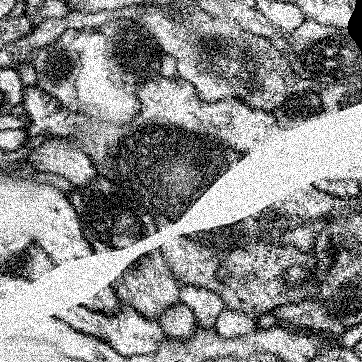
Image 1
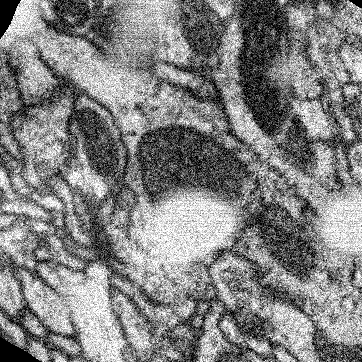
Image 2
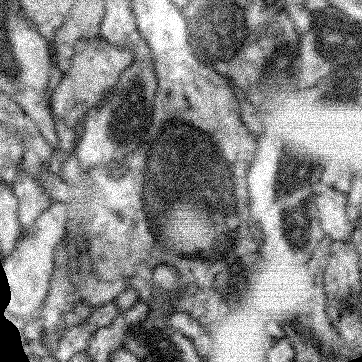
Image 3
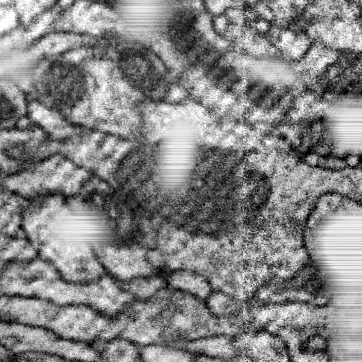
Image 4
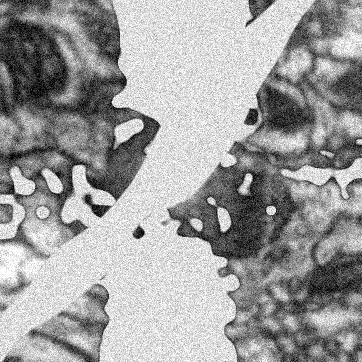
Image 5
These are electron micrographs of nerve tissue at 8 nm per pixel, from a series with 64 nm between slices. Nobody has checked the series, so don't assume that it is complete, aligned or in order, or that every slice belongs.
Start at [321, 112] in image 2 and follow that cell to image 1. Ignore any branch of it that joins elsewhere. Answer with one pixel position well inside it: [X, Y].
[289, 16]

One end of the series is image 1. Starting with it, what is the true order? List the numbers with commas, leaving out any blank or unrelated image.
1, 4, 5, 3, 2

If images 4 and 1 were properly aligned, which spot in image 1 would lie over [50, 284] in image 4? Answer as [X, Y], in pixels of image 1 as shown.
[41, 265]

